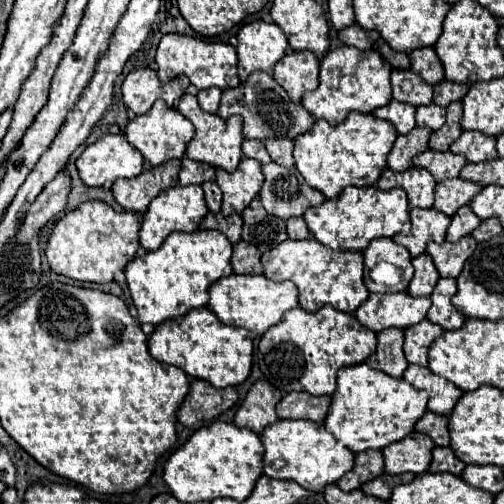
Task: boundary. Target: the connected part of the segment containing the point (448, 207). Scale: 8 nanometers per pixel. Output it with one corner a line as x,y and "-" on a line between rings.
461,177
457,179
445,179
439,181
435,187
435,209
443,211
445,215
453,217
455,211
463,205
469,205
471,199
481,191
483,187
473,181
465,181

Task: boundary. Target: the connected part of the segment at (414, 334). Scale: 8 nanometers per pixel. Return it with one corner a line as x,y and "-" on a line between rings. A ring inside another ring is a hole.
423,319
421,323
405,329
405,357
413,365
427,365
427,351
429,345
443,335
443,327
431,323
429,319

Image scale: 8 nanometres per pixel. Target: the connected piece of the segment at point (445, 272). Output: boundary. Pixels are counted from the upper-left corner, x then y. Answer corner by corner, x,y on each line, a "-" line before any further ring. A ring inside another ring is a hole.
467,235
457,243
429,243
427,253
433,257
433,263
437,265
441,277
459,277
463,263
471,257
475,245
477,241
471,235

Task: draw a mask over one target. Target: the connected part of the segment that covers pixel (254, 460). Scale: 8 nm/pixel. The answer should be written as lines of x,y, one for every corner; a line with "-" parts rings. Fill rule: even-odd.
215,421
195,431
187,443
167,459
163,479
181,503
213,501
217,497
245,501
263,475
263,453
265,447
257,433
239,429
233,423

